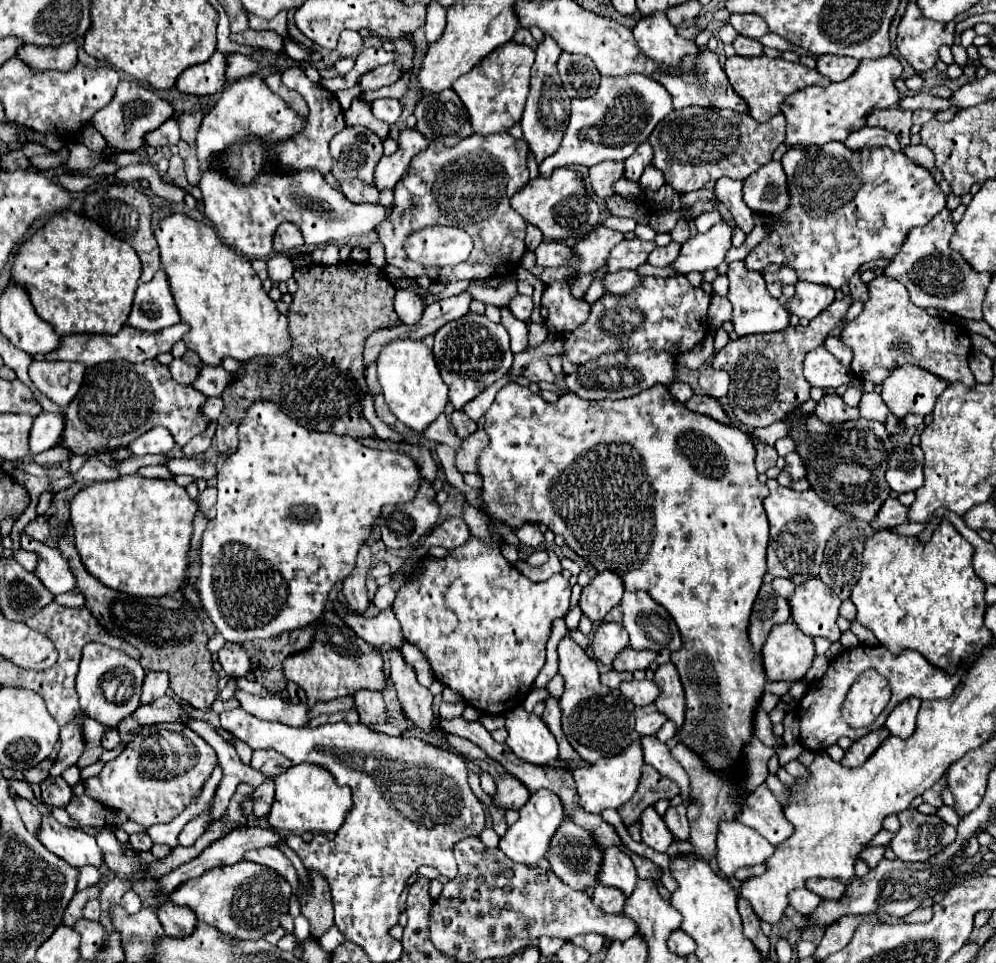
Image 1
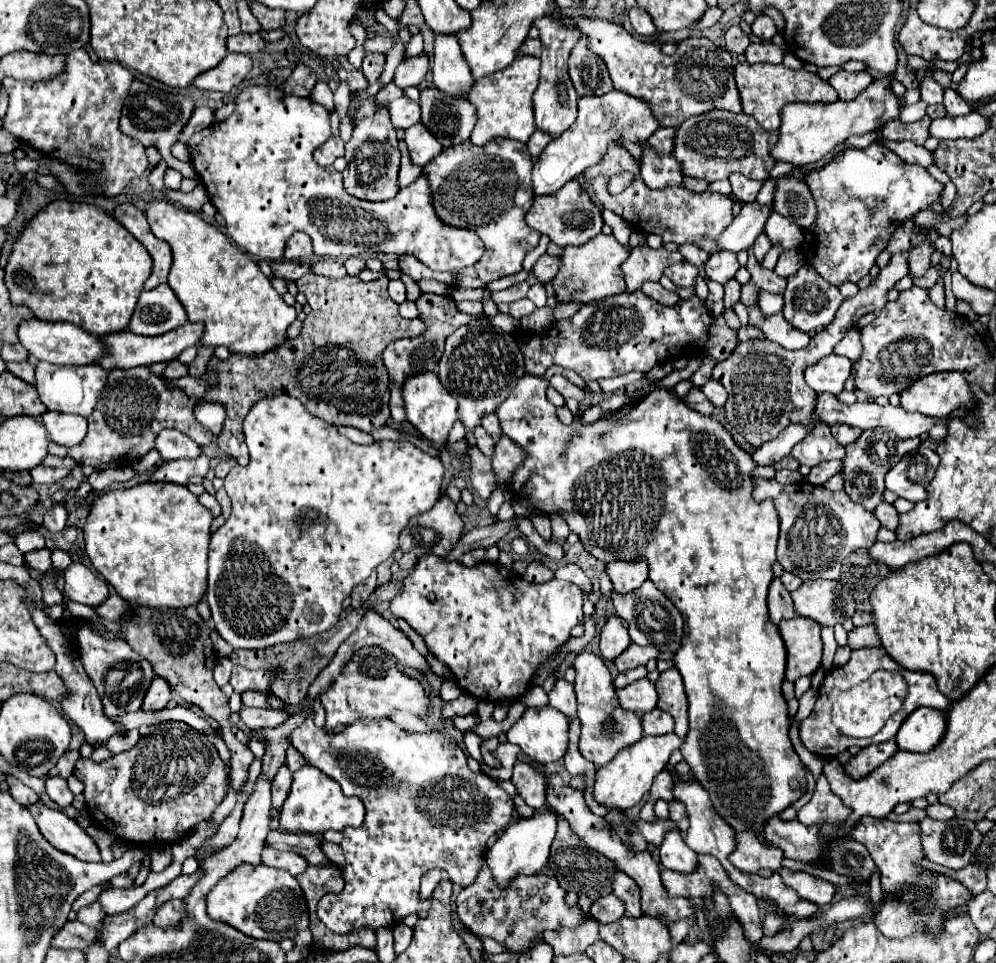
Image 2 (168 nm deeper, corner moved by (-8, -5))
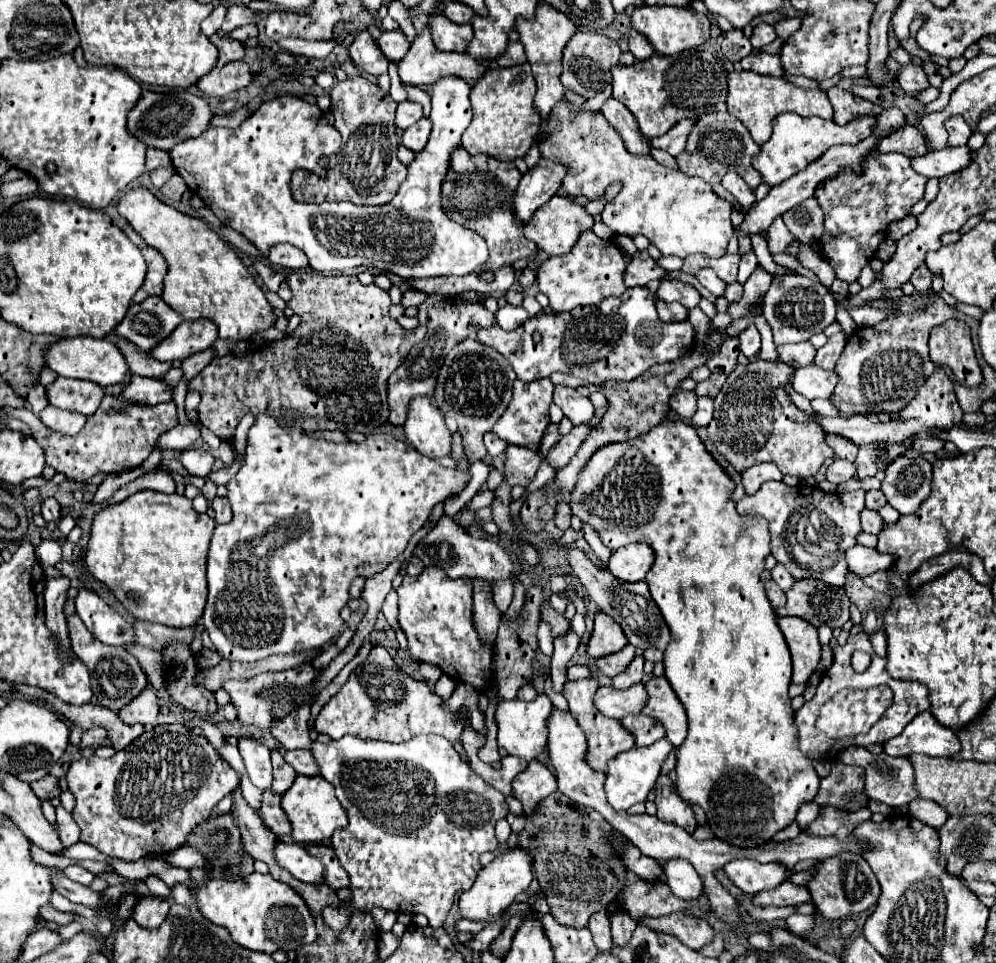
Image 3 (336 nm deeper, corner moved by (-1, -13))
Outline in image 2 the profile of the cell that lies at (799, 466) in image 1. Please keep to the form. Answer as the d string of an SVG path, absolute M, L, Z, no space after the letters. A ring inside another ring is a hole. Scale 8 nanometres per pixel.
M830 460L830 462L820 462L810 470L810 484L822 484L828 478L832 478L834 474L838 474L842 470L842 462L840 460Z

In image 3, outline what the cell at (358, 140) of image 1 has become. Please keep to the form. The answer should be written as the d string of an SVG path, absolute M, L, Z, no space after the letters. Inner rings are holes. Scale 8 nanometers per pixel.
M349 76L337 82L331 90L331 114L335 116L335 128L343 136L343 144L329 164L325 178L307 170L295 170L291 176L291 192L297 202L353 202L359 206L387 204L397 194L399 186L407 178L407 166L397 158L397 126L393 114L397 102L383 92L377 84L363 76Z

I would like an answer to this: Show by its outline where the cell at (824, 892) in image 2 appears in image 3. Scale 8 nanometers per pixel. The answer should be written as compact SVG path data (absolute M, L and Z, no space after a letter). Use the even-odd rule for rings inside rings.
M785 880L777 888L763 890L763 892L757 892L753 896L753 904L759 908L765 908L765 906L797 906L797 904L809 902L809 900L811 900L809 890L803 886L795 886L789 880Z

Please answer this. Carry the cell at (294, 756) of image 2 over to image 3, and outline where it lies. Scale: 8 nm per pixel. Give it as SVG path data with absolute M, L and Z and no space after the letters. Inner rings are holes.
M289 750L289 752L285 752L283 758L303 776L317 776L319 774L317 762L315 762L311 750Z

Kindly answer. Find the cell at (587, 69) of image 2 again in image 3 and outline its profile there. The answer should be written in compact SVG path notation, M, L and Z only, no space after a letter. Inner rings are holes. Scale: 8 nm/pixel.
M577 32L563 50L563 74L561 74L563 86L583 98L597 96L611 82L609 70L613 66L617 66L619 54L621 54L621 50L619 50L617 42L609 40L607 36L595 34L595 32Z

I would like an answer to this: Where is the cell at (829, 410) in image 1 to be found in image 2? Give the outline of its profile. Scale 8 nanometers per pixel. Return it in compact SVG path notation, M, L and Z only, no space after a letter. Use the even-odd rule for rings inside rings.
M838 422L838 424L832 424L830 430L832 430L832 436L834 436L842 446L856 442L858 436L862 434L860 428L856 428L856 426L848 426L848 424L840 424L840 422Z

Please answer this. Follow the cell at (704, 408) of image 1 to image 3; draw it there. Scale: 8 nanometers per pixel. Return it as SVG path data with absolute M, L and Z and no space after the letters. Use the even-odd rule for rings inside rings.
M677 388L671 402L669 402L669 406L679 418L689 420L697 410L697 396L695 396L695 392L687 392L687 390Z

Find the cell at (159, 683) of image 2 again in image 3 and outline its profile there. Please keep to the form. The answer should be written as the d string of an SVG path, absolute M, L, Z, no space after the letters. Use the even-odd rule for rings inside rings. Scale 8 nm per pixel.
M145 688L125 710L119 710L119 718L125 724L155 724L159 714L159 700L151 688Z

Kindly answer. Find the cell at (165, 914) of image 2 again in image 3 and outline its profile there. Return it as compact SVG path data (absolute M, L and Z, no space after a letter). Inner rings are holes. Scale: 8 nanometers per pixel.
M141 896L133 908L133 920L141 928L157 928L169 914L169 900L157 896Z

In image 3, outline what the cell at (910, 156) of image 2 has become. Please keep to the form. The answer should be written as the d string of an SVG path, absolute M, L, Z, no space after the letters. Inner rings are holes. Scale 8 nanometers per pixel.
M967 146L961 148L943 148L943 150L935 150L935 152L927 152L925 156L913 158L913 168L927 176L927 178L943 178L947 174L959 172L961 168L965 168L971 162L973 150Z

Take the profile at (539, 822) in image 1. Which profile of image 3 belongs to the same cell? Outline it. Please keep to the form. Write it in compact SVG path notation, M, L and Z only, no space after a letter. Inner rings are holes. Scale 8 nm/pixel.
M519 848L507 850L505 854L495 858L491 864L487 864L479 872L477 882L473 884L471 890L467 890L459 896L459 914L461 914L461 918L487 922L493 916L499 916L517 898L517 894L521 894L529 888L531 880L533 880L531 856L525 850L519 850Z

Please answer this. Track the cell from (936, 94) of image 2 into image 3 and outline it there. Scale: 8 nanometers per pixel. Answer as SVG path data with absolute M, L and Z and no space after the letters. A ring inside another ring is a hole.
M909 62L909 64L899 68L897 80L899 80L899 84L901 84L901 88L905 92L917 92L917 90L925 90L929 86L923 68L913 64L913 62Z

